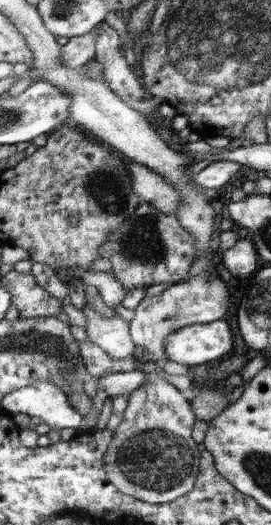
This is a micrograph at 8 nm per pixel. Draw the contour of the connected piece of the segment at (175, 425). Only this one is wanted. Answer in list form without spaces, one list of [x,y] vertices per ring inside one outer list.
[[[164,378],[146,379],[126,397],[128,405],[103,459],[107,478],[124,494],[153,505],[166,504],[190,493],[195,488],[198,474],[198,444],[192,440],[192,424],[197,418],[192,412],[191,402]]]

